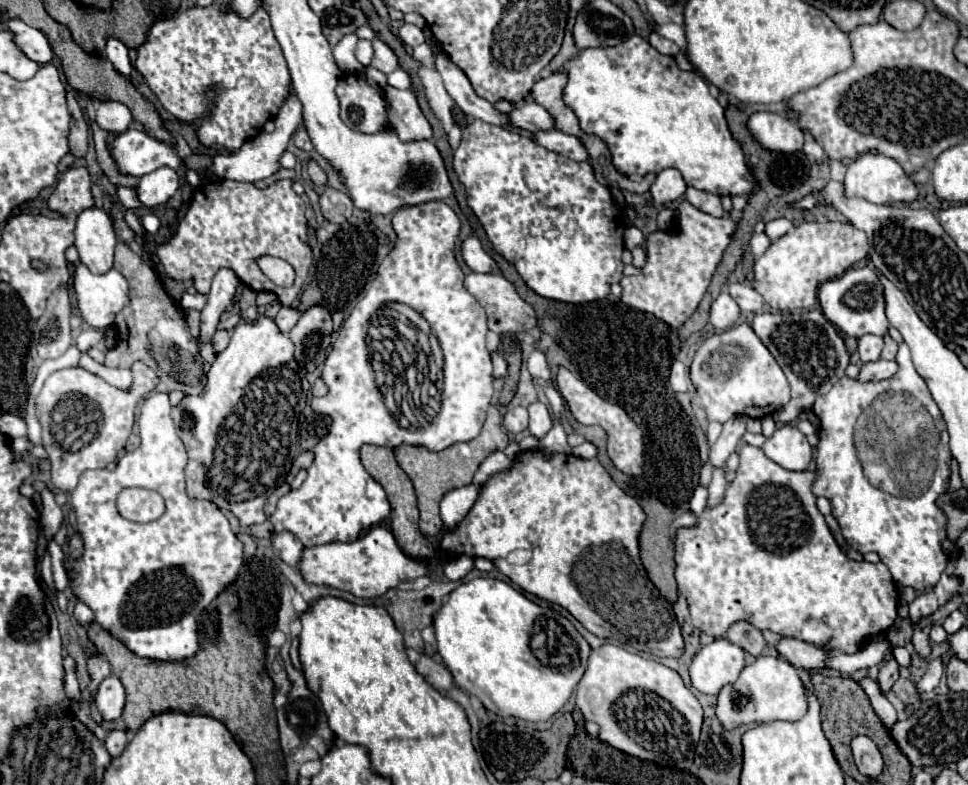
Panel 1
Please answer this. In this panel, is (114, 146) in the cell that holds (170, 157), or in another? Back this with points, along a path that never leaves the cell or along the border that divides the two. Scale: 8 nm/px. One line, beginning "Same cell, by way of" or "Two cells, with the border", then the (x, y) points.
Same cell, by way of (162, 149), (146, 153)

